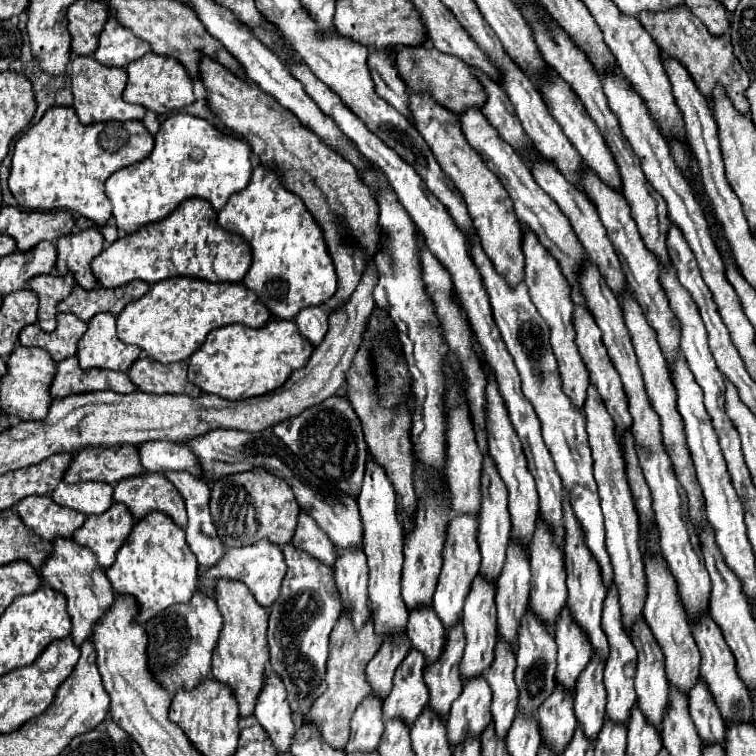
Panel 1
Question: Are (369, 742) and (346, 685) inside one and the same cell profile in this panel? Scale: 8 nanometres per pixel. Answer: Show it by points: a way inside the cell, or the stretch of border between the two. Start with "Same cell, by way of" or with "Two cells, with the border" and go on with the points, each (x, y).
Two cells, with the border (343, 751), (350, 737), (350, 722), (359, 703), (362, 703), (365, 697), (372, 694)

